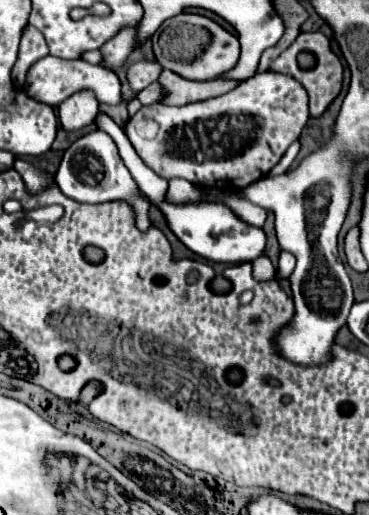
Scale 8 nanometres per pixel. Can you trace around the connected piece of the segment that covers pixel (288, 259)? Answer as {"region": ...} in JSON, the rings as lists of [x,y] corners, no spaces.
{"region":[[[282,251],[280,253],[280,265],[278,265],[278,277],[288,277],[288,273],[294,271],[294,263],[296,263],[296,257],[288,251]]]}

